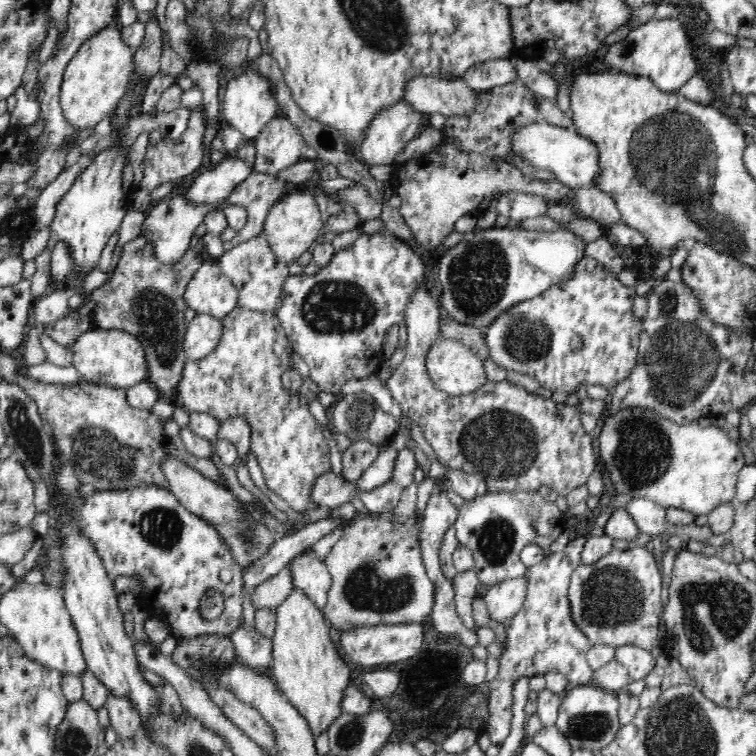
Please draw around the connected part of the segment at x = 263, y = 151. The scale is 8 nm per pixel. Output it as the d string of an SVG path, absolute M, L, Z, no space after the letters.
M276 116L253 142L256 152L253 171L278 173L304 159L306 141L298 127L286 117Z

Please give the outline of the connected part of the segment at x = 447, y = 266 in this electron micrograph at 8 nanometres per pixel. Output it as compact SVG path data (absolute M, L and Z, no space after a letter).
M509 225L501 228L493 226L478 233L469 232L460 242L447 249L440 260L438 278L442 293L439 304L443 314L451 316L460 324L469 324L484 332L502 312L510 310L514 304L530 300L553 284L569 278L576 264L585 257L585 244L585 240L578 238L573 232L560 228L553 232L537 232Z

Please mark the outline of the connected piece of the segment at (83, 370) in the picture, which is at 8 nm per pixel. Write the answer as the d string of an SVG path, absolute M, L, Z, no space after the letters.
M94 328L80 334L73 344L72 366L88 383L98 386L127 389L147 378L147 362L140 341L118 329Z

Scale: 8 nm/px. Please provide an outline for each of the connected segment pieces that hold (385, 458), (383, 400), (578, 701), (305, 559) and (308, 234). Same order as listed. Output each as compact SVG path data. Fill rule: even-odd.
M391 445L384 446L376 460L355 481L358 491L363 493L374 490L374 488L378 488L392 479L396 454L397 450L395 447Z
M376 376L366 378L366 380L359 379L352 380L352 382L348 380L348 382L342 386L339 396L347 396L352 393L368 393L382 411L392 415L397 421L403 416L402 408L393 398L390 389L384 386Z
M576 685L561 698L555 724L573 750L586 748L601 751L616 738L621 728L618 707L619 699L614 692L600 687Z
M314 550L297 554L289 567L293 576L293 588L299 588L318 609L324 609L327 604L328 590L332 584L325 561L320 561Z
M291 190L270 208L262 234L269 242L271 252L277 260L289 266L302 259L304 253L314 244L323 227L325 213L316 202L316 198L307 192Z

